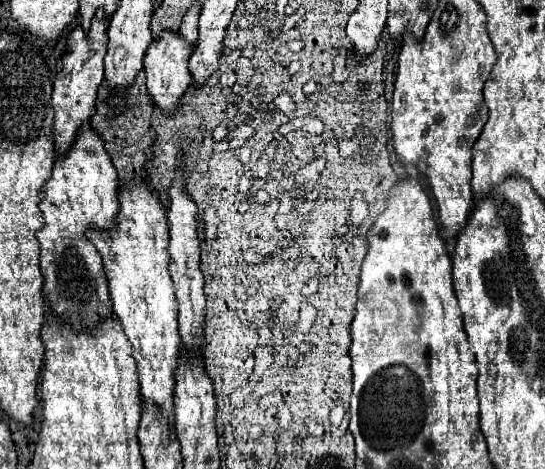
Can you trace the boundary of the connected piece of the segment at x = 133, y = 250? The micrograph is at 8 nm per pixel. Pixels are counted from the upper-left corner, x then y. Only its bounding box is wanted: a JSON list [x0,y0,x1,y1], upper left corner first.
[87,181,179,429]

